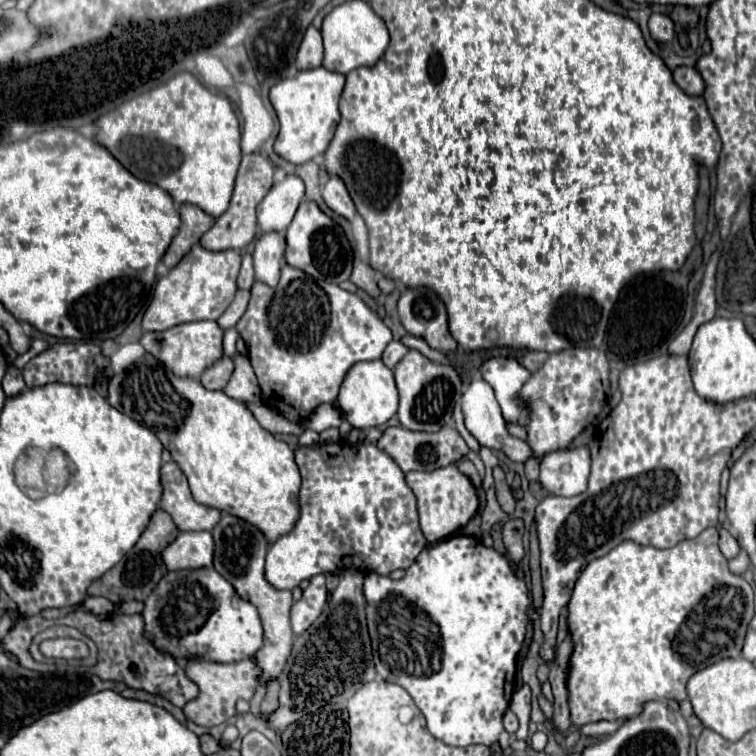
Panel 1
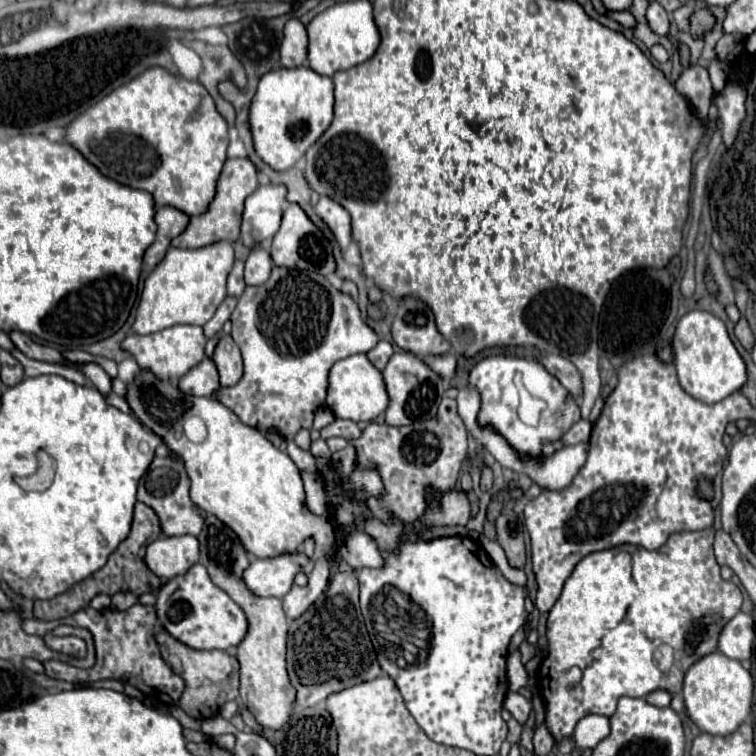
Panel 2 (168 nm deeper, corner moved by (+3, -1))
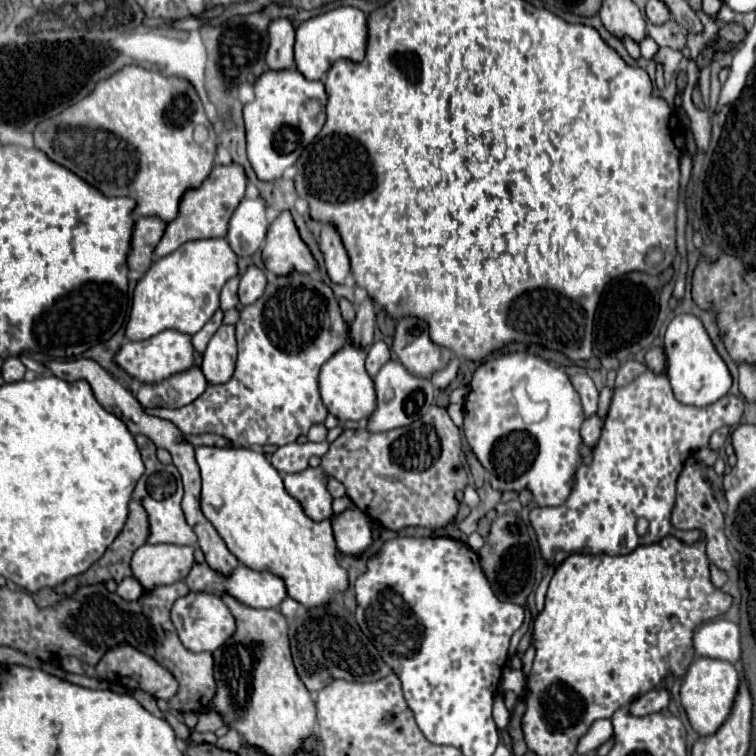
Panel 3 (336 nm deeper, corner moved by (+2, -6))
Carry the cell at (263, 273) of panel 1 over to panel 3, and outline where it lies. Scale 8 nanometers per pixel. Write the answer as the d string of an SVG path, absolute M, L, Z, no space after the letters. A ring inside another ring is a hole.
M250 264L248 270L240 278L240 290L238 290L240 302L242 304L252 304L254 300L258 300L258 296L262 296L264 288L266 288L266 274L264 274L264 270L254 266L254 264Z

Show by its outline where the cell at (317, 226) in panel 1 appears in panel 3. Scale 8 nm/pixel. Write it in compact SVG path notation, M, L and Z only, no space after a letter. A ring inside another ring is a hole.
M288 210L282 212L282 214L270 224L268 236L266 236L266 246L264 246L264 250L262 250L262 260L264 260L264 266L266 266L268 270L272 270L274 274L278 274L278 276L290 274L292 270L296 270L296 272L308 272L308 274L318 270L318 262L316 262L316 258L312 256L310 248L308 248L308 246L304 244L304 240L300 238L298 228L296 228L296 224L294 224L294 218L292 218L292 214L290 214Z

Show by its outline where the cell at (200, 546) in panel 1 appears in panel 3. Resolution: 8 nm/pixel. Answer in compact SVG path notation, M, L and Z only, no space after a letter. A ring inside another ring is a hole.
M144 544L134 552L130 566L134 576L138 576L138 580L144 584L144 588L152 590L158 584L166 584L166 576L170 576L170 582L172 578L174 582L186 578L194 566L194 548L180 544Z

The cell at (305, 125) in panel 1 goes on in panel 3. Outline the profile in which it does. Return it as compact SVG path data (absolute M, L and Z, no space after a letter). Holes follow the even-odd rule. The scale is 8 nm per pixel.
M268 70L254 84L256 100L244 106L248 160L264 182L278 180L300 158L302 150L318 136L326 122L328 94L322 82L306 80L300 70Z

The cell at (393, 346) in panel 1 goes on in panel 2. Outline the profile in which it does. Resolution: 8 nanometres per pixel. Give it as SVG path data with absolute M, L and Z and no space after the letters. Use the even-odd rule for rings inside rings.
M379 341L371 351L367 351L369 361L371 361L379 371L383 371L383 367L387 365L387 361L389 361L391 355L393 355L393 347L391 347L391 343L387 343L387 341Z

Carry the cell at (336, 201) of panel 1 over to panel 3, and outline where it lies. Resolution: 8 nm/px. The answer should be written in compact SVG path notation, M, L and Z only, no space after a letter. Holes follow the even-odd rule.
M330 222L322 224L320 250L324 252L330 280L336 282L336 284L342 284L346 274L350 272L350 258L346 254L346 248L342 244L342 238L340 238L336 226L330 224Z

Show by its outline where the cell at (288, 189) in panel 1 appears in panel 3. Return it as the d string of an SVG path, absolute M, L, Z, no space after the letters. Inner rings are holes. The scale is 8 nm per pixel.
M244 198L234 210L228 226L228 242L238 256L252 256L268 232L266 202L262 198Z

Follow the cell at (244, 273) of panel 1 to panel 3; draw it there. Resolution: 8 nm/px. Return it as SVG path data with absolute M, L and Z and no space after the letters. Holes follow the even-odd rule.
M234 276L230 278L224 288L222 288L222 296L220 296L220 308L222 310L230 310L230 308L240 308L240 300L238 300L238 282L240 282L240 276Z

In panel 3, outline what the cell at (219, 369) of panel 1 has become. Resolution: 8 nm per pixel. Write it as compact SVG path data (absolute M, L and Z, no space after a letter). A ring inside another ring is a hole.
M190 368L188 372L174 374L160 384L142 384L136 392L136 400L142 406L156 406L156 398L160 398L164 408L182 408L192 404L208 386L200 368Z

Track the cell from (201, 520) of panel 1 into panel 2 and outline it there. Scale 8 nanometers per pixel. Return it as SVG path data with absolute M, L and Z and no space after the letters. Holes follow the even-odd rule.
M155 457L147 469L147 473L139 479L139 487L137 487L137 499L145 505L149 505L161 523L161 531L167 537L173 535L199 535L203 521L205 521L205 513L189 499L189 477L185 473L183 463L177 457Z

